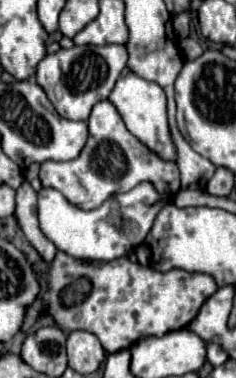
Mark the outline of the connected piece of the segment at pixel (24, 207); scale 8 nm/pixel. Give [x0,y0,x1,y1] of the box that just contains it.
[16,182,56,262]

